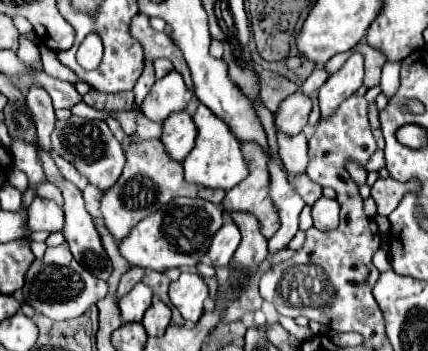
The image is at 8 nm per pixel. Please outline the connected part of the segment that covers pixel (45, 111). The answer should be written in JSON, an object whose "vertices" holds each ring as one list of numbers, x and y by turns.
{"vertices":[[32,87,26,95,26,105,32,113,32,119,38,127,38,141,40,147,50,151,50,133,54,129,56,117,54,117,54,109,52,109,52,99,44,89]]}

